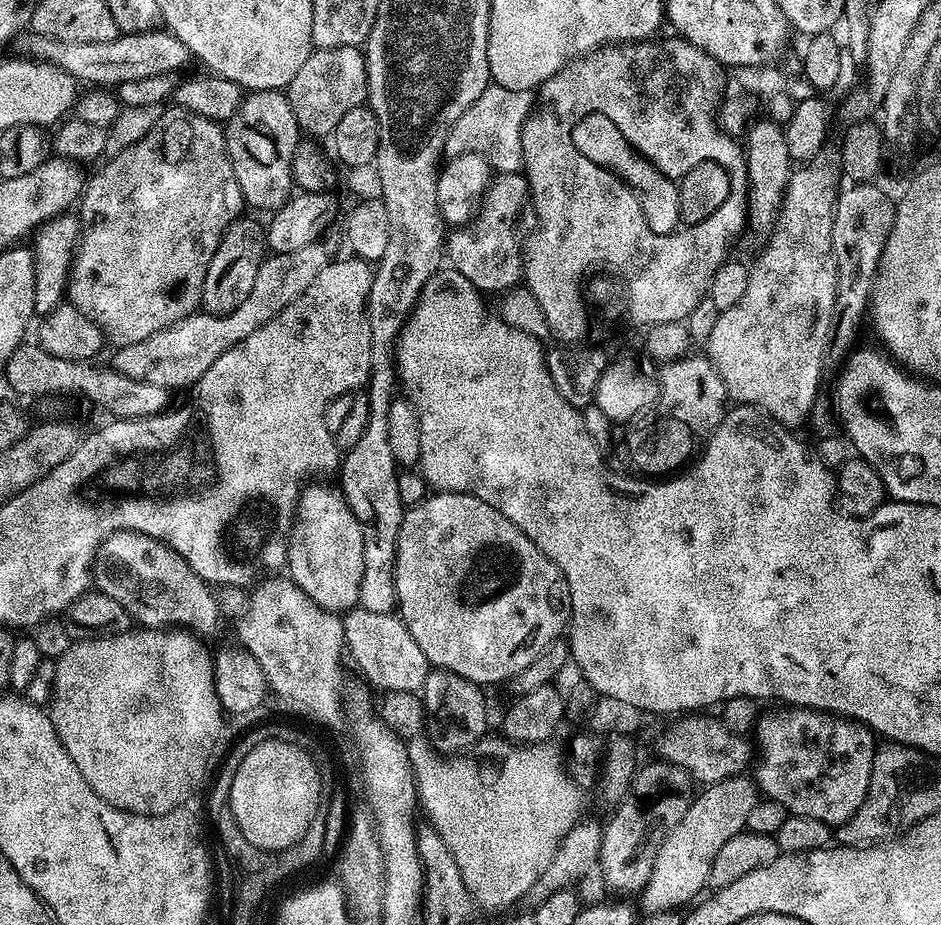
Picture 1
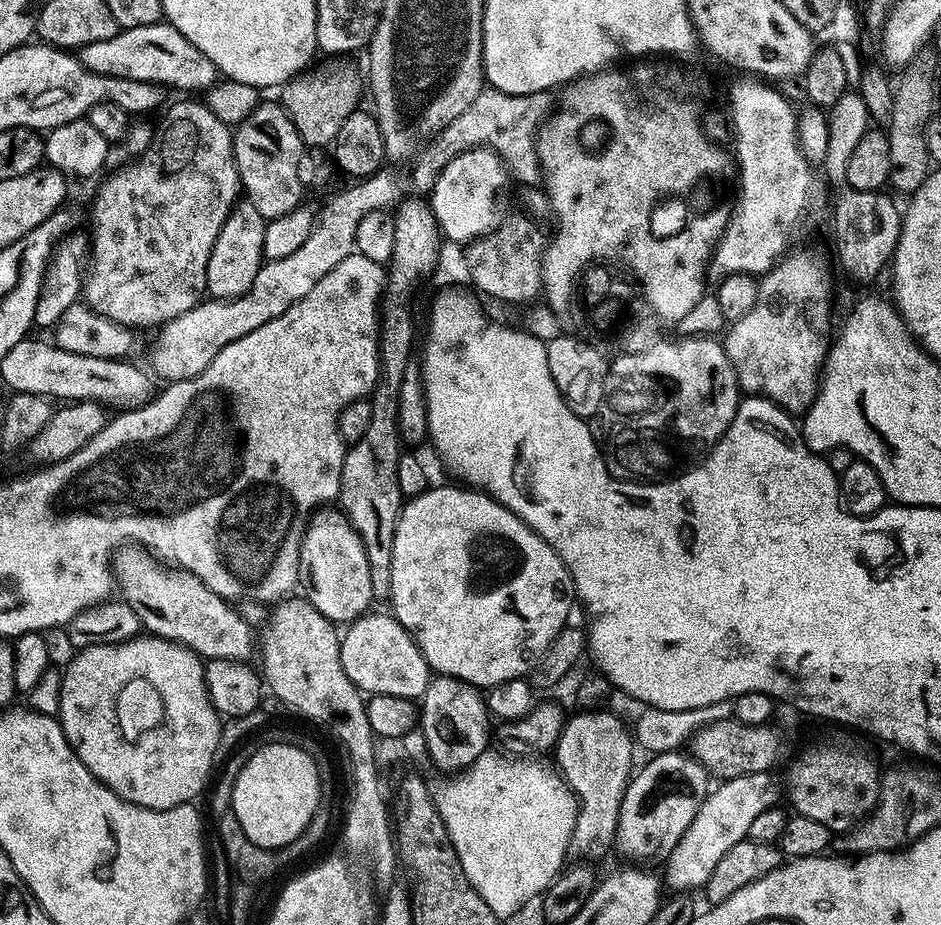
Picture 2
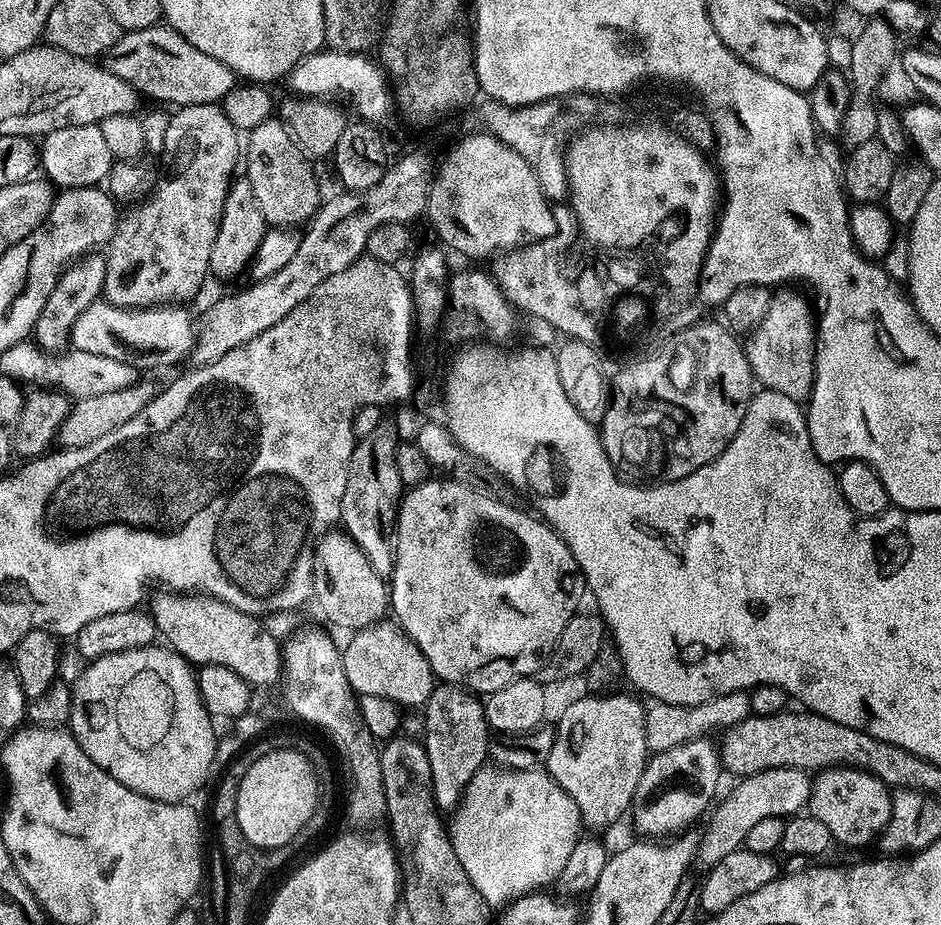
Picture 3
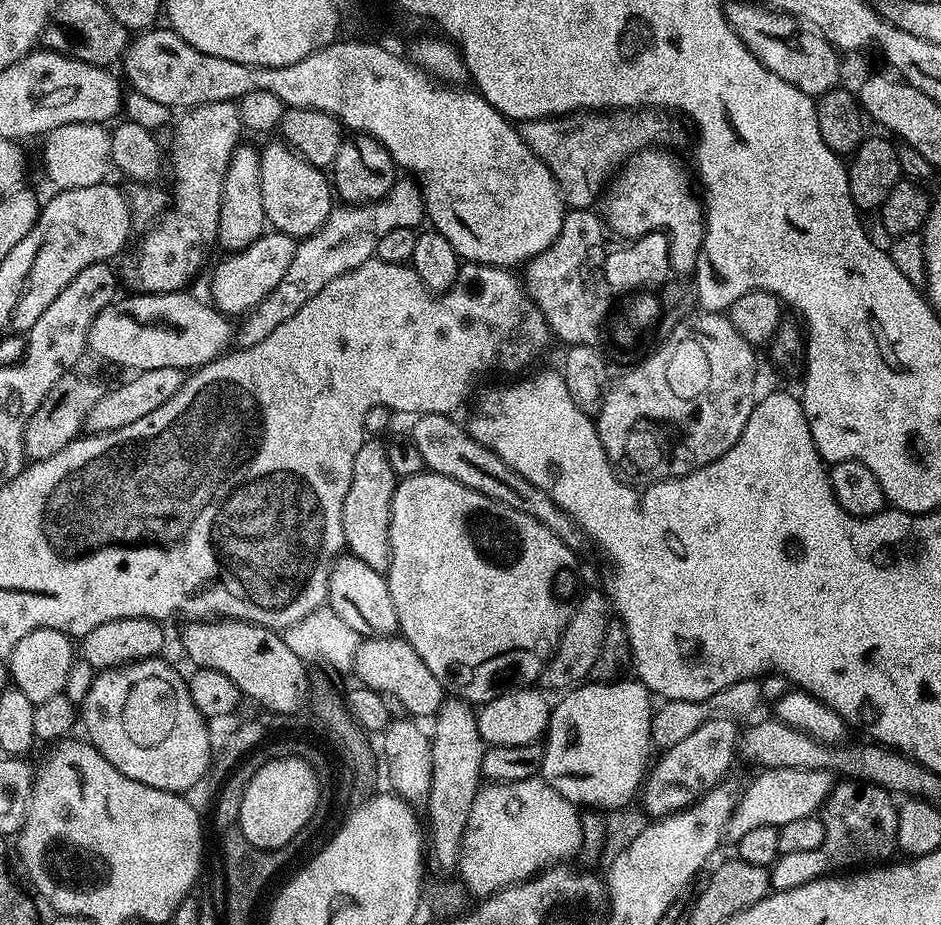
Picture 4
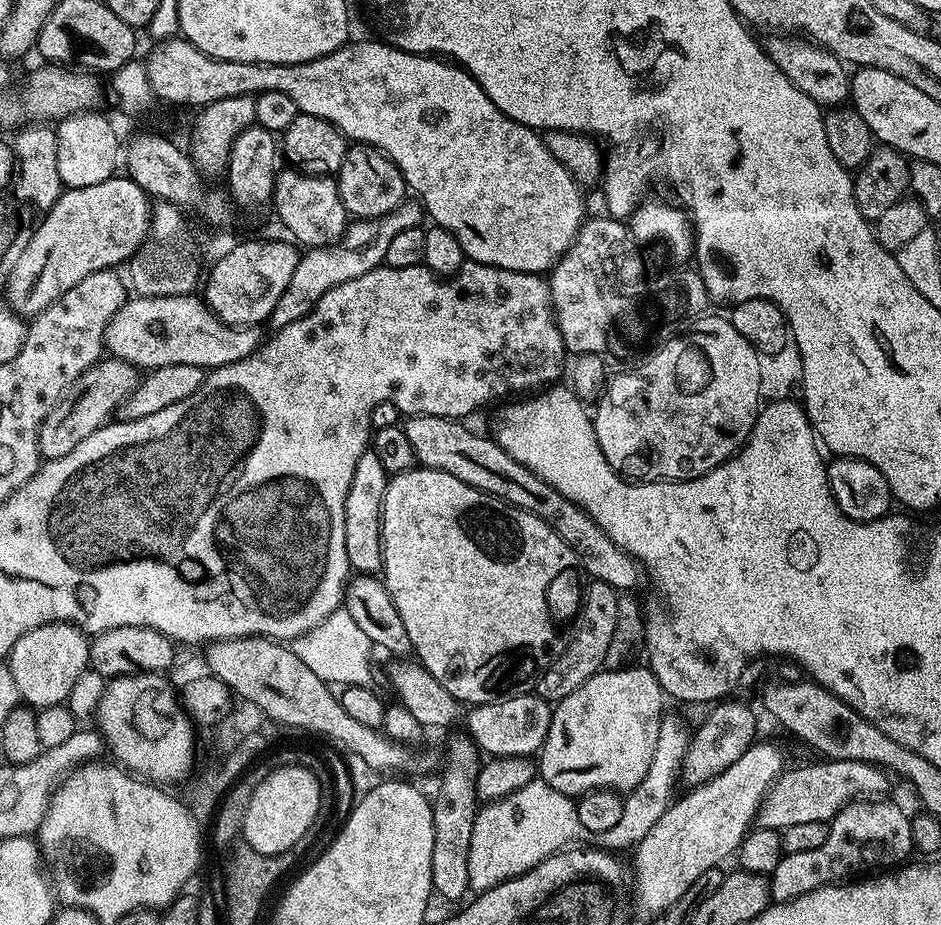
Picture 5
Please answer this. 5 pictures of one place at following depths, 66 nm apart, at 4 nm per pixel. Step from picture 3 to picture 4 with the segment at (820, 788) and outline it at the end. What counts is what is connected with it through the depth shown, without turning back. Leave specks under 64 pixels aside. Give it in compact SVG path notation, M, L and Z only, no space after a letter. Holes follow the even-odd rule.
M852 778L841 781L841 784L831 785L818 813L820 821L826 826L826 842L814 854L814 860L820 864L784 862L773 867L770 872L773 889L793 888L810 880L817 880L829 875L835 869L832 868L835 864L852 864L859 856L866 855L871 848L876 848L879 844L891 845L895 841L898 804L897 801L892 801L895 799L888 789L871 782L857 782Z

